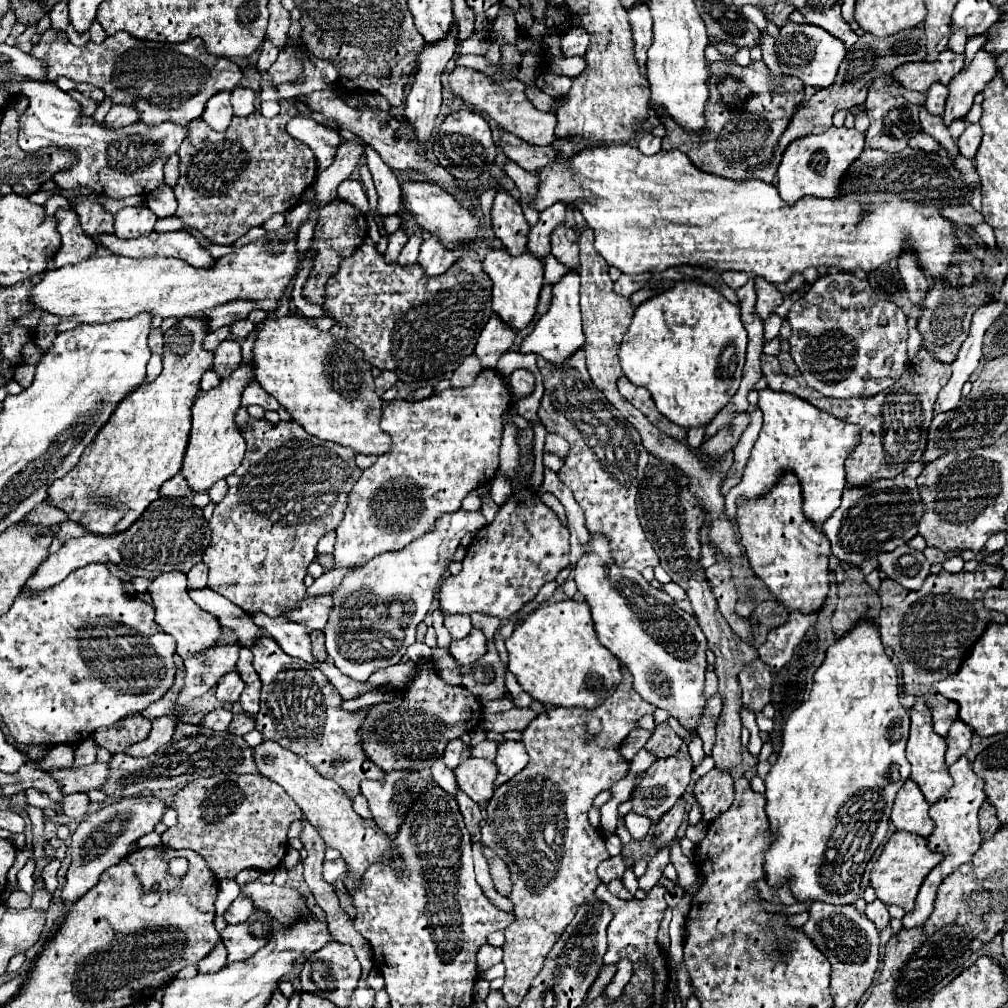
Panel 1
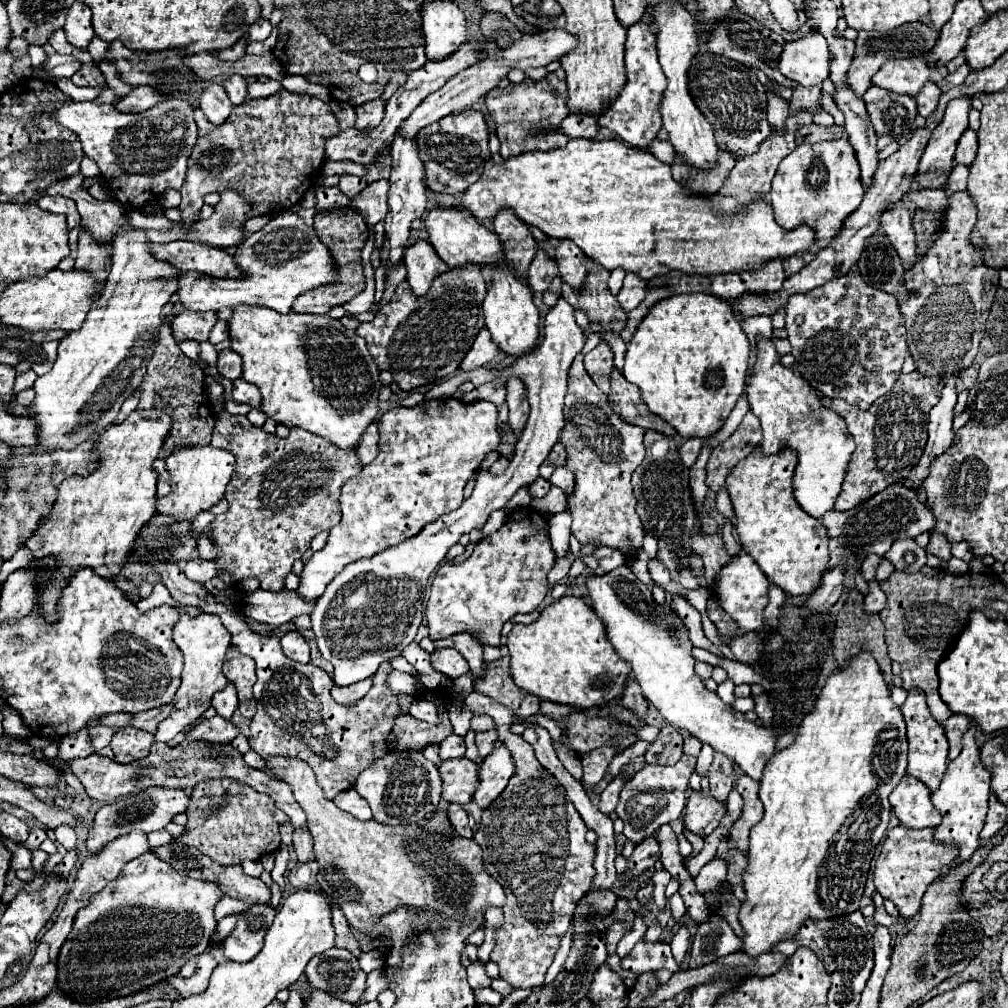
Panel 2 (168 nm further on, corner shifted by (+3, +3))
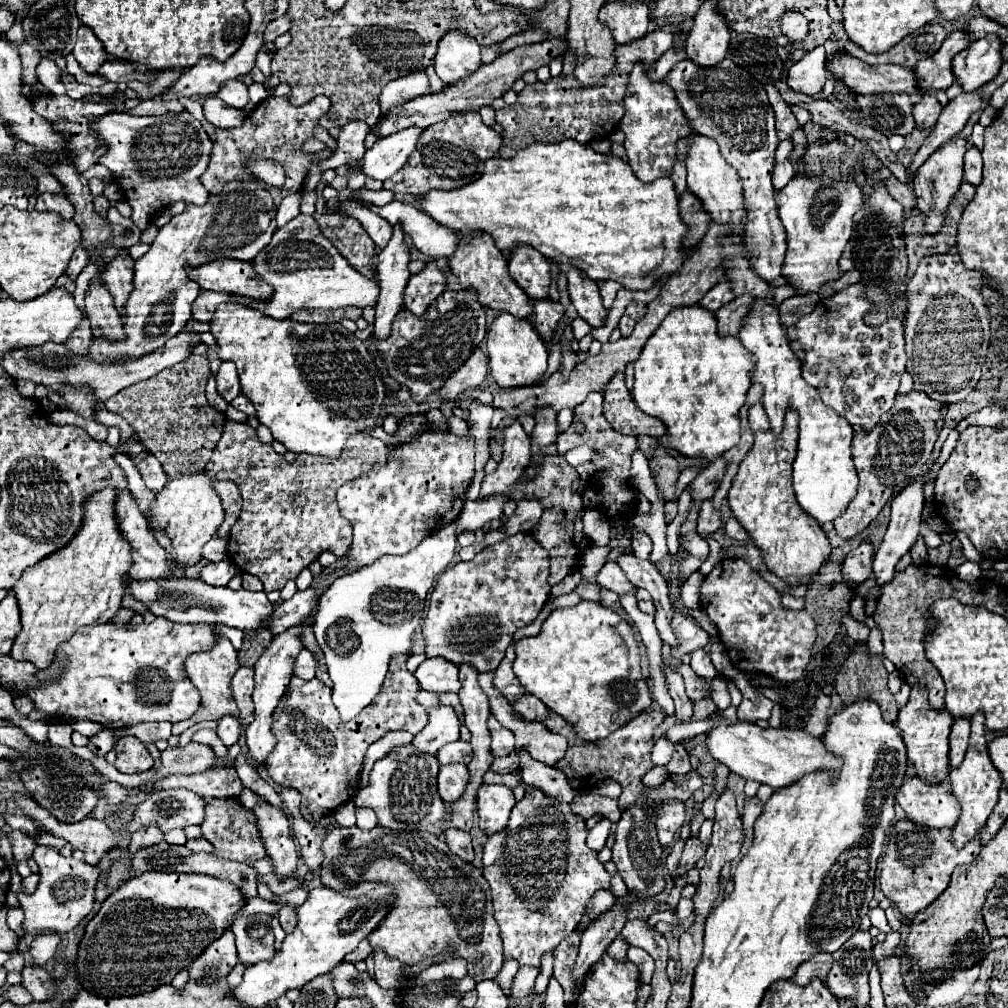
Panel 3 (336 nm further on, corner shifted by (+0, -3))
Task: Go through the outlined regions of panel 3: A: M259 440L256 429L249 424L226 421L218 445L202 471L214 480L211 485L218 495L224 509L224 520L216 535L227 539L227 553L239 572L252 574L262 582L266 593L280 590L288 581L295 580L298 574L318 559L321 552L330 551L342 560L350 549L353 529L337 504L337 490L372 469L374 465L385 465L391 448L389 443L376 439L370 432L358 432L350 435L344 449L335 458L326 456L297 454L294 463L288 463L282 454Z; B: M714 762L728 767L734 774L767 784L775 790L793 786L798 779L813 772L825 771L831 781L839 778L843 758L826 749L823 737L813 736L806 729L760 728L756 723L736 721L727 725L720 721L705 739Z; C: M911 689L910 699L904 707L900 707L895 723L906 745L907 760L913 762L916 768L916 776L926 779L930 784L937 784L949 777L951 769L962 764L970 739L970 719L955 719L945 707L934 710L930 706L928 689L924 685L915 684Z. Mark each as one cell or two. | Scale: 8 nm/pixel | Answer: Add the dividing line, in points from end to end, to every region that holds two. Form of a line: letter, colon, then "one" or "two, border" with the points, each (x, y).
A: two, border (214, 481), (230, 480), (236, 486), (241, 498), (239, 516), (229, 529), (227, 539)
B: one
C: two, border (955, 719), (948, 734), (947, 757), (951, 768)

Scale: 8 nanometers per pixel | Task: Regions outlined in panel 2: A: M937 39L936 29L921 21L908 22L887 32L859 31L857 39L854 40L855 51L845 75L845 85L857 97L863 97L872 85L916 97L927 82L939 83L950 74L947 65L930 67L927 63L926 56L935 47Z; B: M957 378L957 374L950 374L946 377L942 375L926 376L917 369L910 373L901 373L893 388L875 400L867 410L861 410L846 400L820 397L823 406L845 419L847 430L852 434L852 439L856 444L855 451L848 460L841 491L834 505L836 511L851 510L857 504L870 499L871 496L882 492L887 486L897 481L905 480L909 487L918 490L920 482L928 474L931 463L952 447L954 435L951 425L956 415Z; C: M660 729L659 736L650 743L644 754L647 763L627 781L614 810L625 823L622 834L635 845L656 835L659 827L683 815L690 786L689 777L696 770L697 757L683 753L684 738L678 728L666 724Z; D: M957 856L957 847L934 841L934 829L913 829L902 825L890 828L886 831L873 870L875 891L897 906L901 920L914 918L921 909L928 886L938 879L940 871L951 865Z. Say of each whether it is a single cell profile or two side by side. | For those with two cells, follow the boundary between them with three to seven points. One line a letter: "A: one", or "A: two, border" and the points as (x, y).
A: two, border (925, 57), (888, 59), (871, 77), (870, 81), (872, 84)
B: two, border (944, 377), (940, 395), (927, 413), (927, 438), (923, 449), (918, 461), (905, 479)
C: two, border (684, 753), (671, 764), (646, 764)
D: one

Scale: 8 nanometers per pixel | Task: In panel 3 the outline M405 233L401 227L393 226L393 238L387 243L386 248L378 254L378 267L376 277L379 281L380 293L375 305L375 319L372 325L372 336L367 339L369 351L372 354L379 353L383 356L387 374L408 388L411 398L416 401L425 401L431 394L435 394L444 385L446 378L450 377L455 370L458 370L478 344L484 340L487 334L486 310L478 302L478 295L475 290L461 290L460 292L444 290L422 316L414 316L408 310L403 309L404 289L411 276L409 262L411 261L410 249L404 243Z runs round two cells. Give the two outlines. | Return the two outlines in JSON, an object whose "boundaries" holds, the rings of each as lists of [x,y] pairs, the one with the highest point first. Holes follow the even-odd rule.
{"boundaries":[[[[393,226],[393,238],[387,243],[386,248],[378,254],[376,277],[379,281],[380,293],[375,305],[375,319],[372,325],[372,337],[375,341],[386,340],[390,337],[394,318],[400,310],[403,310],[404,289],[411,276],[411,272],[409,272],[411,251],[404,243],[404,236],[405,233],[402,232],[401,227]]],[[[463,289],[460,292],[444,290],[422,316],[414,316],[406,309],[400,310],[392,323],[389,338],[375,341],[371,336],[367,339],[369,351],[372,354],[379,353],[383,356],[387,374],[394,381],[398,381],[401,386],[408,388],[414,401],[425,401],[431,394],[440,390],[446,378],[458,370],[474,350],[478,349],[478,344],[484,340],[487,334],[486,310],[484,309],[478,302],[478,295],[473,289]]]]}

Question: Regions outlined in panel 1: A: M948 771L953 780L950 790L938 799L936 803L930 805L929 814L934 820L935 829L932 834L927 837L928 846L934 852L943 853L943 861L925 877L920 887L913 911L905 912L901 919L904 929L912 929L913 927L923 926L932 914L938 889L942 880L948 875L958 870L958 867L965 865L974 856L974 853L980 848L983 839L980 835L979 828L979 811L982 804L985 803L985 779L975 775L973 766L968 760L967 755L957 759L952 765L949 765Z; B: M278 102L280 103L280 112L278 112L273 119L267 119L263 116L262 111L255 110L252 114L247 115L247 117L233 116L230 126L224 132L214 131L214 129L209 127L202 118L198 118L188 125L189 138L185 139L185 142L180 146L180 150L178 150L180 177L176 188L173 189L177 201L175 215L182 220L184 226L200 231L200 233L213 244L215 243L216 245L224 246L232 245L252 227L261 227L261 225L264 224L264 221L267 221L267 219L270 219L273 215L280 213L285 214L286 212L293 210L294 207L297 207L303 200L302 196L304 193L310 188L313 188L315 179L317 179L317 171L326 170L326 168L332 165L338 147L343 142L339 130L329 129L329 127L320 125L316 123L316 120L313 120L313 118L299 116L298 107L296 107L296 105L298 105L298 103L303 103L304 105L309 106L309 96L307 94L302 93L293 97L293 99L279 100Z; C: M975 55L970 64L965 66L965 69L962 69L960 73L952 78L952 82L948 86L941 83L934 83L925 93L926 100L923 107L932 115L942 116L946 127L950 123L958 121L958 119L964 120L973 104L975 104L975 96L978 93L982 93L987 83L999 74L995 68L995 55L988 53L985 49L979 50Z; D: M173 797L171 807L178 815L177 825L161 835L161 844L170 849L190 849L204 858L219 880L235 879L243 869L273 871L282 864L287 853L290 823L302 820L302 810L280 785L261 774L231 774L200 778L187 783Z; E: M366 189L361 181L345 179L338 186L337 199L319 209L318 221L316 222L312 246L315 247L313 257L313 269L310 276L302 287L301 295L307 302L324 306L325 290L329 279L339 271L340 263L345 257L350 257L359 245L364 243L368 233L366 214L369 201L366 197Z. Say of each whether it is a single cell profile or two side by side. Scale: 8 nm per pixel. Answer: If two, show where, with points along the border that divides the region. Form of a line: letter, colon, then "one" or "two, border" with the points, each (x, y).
A: one
B: two, border (298, 116), (294, 116), (286, 124), (285, 128), (312, 151), (315, 155), (318, 169)
C: two, border (948, 86), (945, 101), (942, 116)
D: one
E: two, border (337, 198), (349, 202), (365, 214)

